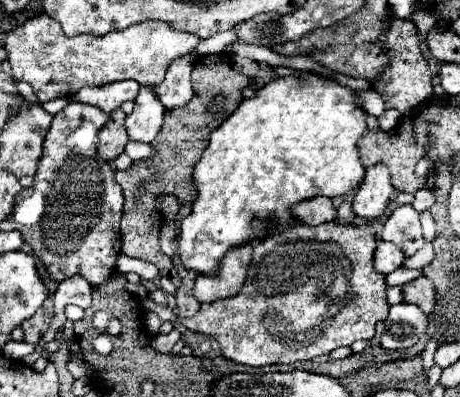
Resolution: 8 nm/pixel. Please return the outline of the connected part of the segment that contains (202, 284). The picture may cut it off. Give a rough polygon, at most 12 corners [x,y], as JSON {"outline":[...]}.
{"outline":[[253,244],[231,248],[219,276],[197,276],[199,302],[235,296],[251,264]]}

